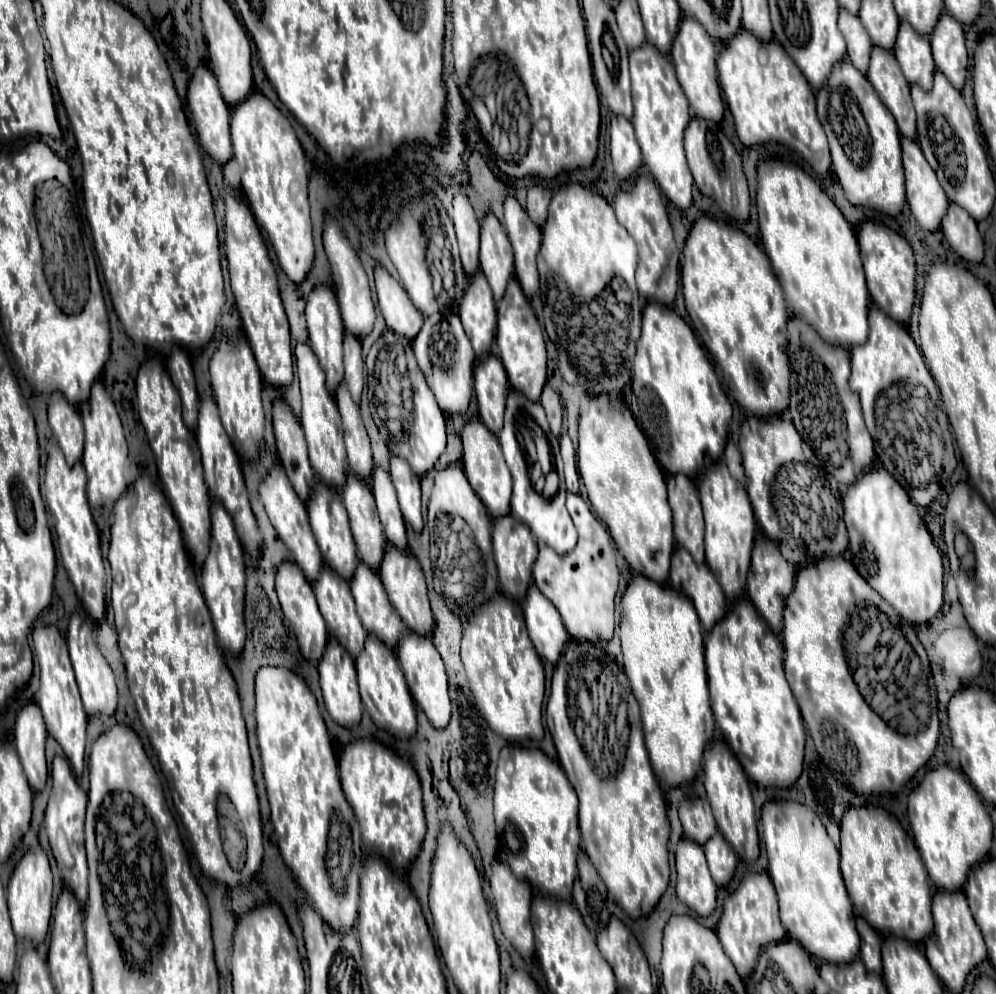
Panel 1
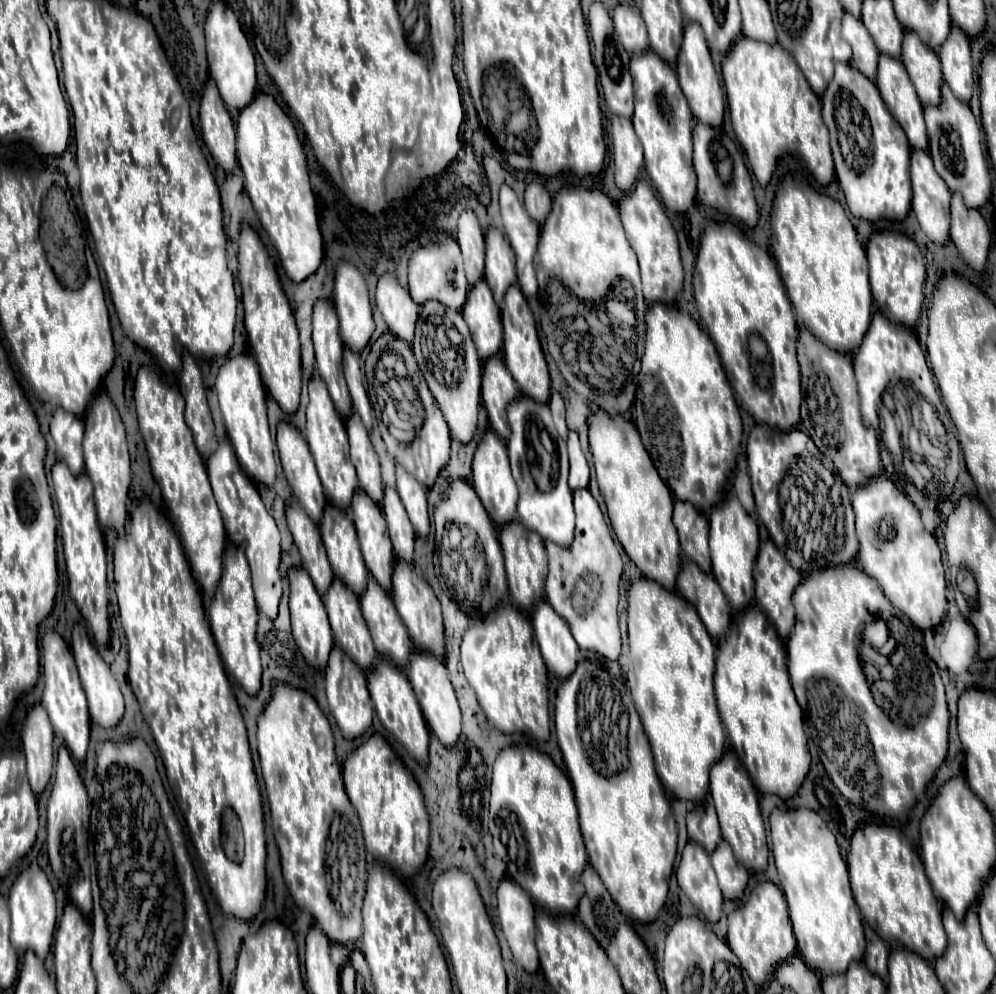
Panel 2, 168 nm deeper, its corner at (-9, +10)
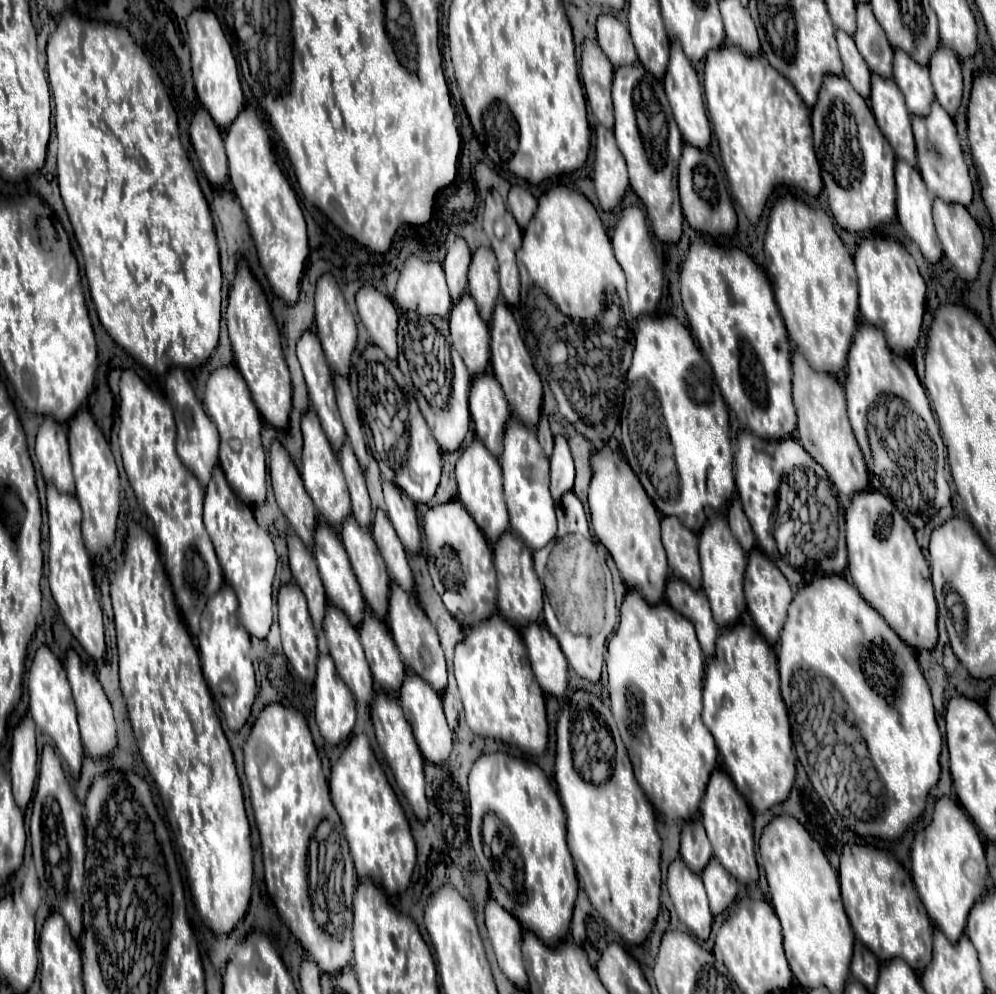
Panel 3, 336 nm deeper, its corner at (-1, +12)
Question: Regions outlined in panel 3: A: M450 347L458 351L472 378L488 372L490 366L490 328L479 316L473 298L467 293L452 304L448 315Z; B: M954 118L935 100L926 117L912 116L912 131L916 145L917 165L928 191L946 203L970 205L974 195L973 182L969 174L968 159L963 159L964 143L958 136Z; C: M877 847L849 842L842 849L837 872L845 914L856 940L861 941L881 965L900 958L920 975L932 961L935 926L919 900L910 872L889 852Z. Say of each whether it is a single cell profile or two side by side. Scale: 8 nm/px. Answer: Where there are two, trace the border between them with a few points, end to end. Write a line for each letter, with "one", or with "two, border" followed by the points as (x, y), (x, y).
A: one
B: one
C: one

